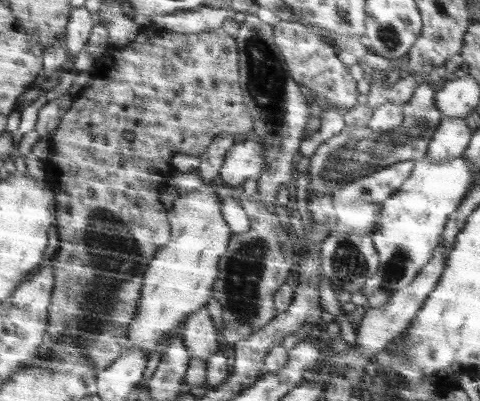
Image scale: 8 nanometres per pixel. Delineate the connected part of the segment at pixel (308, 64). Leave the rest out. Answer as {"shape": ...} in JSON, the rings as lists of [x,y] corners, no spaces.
{"shape":[[[281,21],[281,23],[274,26],[273,39],[288,65],[289,75],[300,86],[309,87],[315,93],[315,97],[317,97],[313,104],[310,104],[306,99],[310,121],[307,124],[304,135],[311,136],[315,131],[319,130],[321,125],[319,119],[321,119],[323,111],[328,111],[332,106],[349,110],[357,105],[357,95],[359,93],[357,93],[355,81],[351,79],[347,67],[337,59],[335,51],[329,47],[329,43],[323,43],[319,39],[319,34],[316,32],[311,33],[309,27],[305,29],[299,23]]]}

